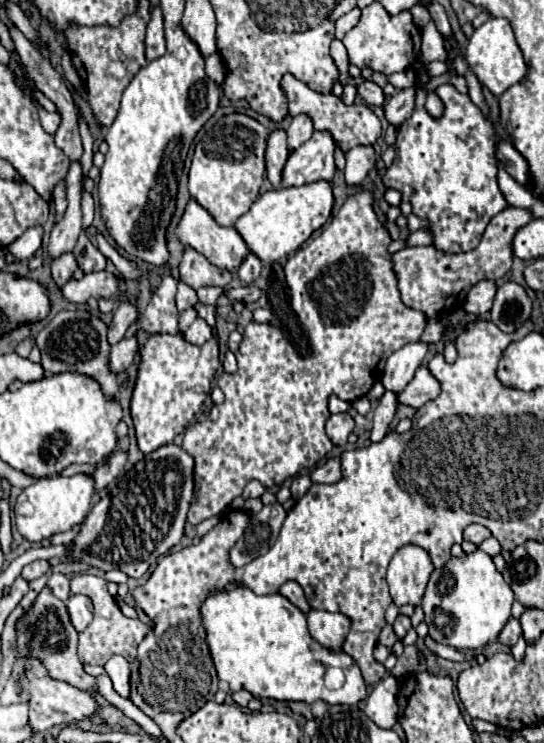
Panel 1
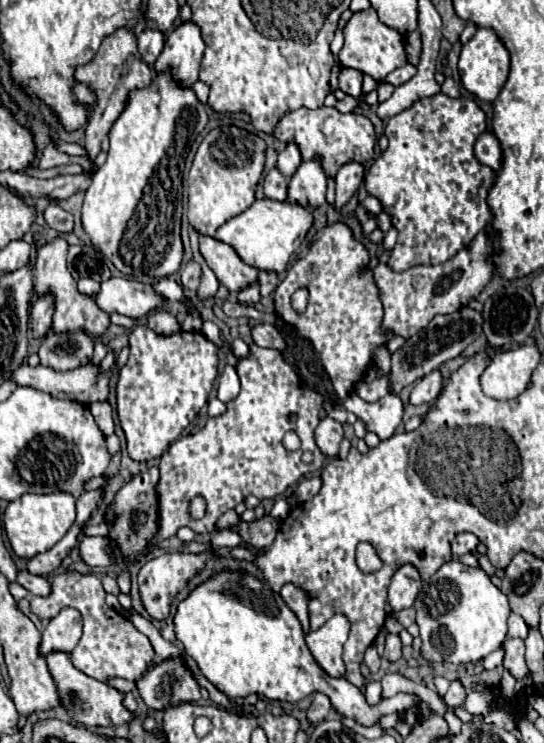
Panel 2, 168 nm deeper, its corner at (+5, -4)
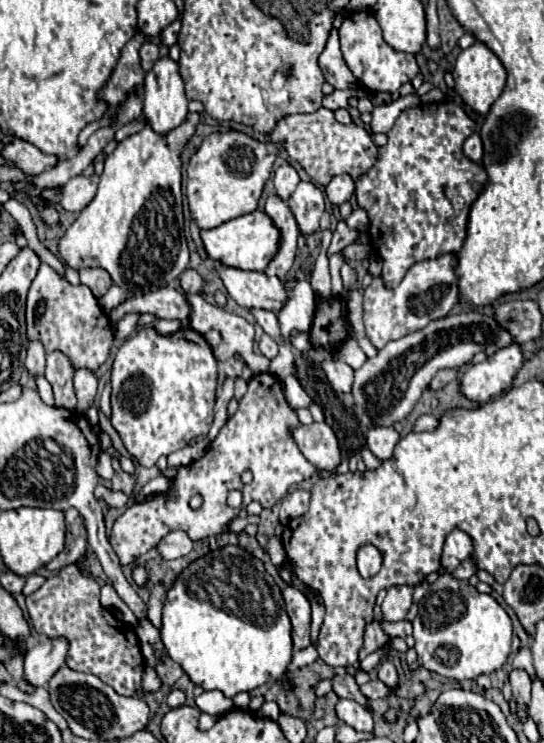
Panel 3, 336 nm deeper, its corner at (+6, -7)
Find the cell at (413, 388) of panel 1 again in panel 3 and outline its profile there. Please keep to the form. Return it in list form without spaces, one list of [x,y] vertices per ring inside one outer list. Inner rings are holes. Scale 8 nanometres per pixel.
[[[441,369],[441,371],[439,371],[439,373],[433,377],[433,381],[431,381],[429,389],[437,391],[437,389],[445,387],[449,381],[453,381],[455,377],[457,377],[457,369]]]

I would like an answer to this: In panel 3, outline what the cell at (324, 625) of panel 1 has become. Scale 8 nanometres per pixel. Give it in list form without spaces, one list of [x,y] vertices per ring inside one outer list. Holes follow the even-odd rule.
[[[333,677],[333,691],[343,699],[353,699],[365,707],[369,707],[367,697],[359,691],[359,685],[355,683],[355,677]]]

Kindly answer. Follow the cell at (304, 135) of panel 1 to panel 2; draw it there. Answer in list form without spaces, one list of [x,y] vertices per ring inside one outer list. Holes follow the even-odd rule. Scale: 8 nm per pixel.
[[[294,142],[286,144],[286,148],[278,154],[278,170],[286,178],[290,178],[296,172],[296,168],[298,168],[300,162],[302,162],[302,156],[300,156],[300,150],[298,150],[298,146]]]

